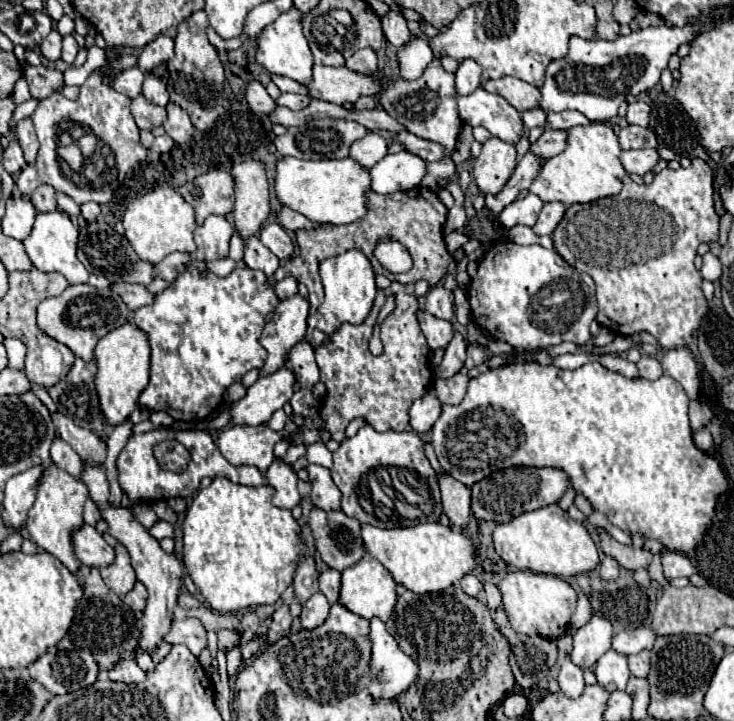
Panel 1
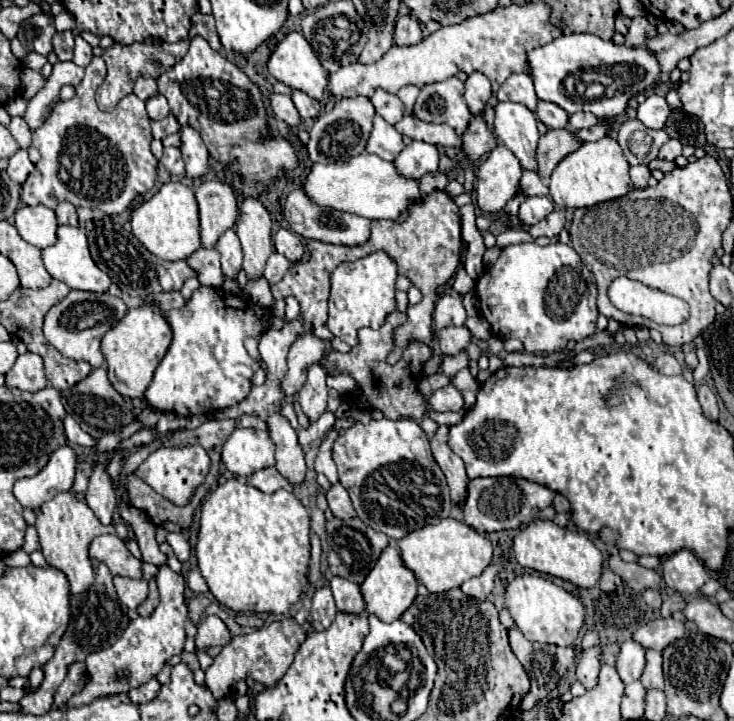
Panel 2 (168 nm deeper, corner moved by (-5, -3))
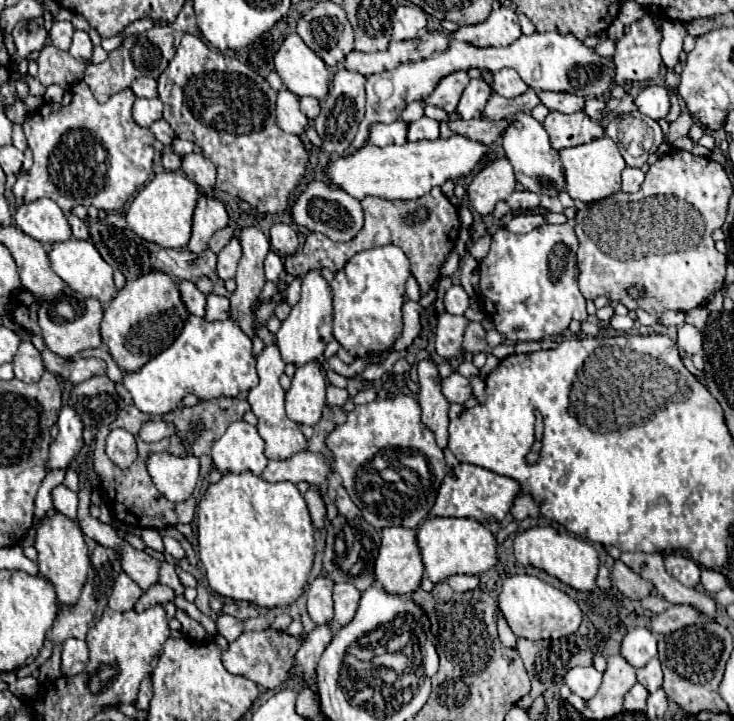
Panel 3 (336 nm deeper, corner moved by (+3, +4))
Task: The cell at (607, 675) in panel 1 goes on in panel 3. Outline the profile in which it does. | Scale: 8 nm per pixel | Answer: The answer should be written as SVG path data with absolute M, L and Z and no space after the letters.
M636 627L624 635L620 653L632 667L644 667L656 655L656 635L646 627Z

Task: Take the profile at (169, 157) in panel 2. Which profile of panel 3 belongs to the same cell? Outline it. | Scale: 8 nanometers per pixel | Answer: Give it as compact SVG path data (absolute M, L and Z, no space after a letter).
M166 149L162 153L162 165L166 171L176 171L180 169L180 155L176 155L172 149Z

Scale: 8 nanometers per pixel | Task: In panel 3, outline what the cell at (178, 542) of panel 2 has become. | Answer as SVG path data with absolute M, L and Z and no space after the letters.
M164 537L164 547L166 547L166 553L174 559L174 561L180 561L186 557L186 551L182 547L182 543L174 537Z

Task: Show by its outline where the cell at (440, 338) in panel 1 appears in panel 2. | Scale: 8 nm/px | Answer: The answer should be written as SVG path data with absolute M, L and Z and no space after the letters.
M450 326L440 330L440 350L444 356L454 356L458 352L462 352L468 344L470 344L470 330L466 326Z

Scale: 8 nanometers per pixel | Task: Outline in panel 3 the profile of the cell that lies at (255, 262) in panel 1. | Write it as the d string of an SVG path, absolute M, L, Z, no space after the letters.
M276 251L268 253L268 257L264 261L264 271L266 271L266 279L274 281L274 283L278 283L280 277L284 275L284 265L282 265L282 259Z

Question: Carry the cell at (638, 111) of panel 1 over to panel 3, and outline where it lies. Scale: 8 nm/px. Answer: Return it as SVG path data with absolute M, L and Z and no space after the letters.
M648 85L644 87L636 97L634 103L638 111L654 121L664 119L670 111L670 99L668 99L668 89L658 87L658 85Z

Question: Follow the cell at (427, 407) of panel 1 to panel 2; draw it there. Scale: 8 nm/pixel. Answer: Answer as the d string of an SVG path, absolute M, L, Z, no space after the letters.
M448 384L440 390L436 390L430 398L430 404L434 406L434 410L438 412L466 412L466 402L464 402L464 396L462 392L454 386L454 384Z

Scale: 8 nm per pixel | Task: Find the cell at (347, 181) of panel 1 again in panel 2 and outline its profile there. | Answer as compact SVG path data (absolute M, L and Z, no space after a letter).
M368 152L346 161L314 163L304 184L304 190L314 200L314 204L352 212L368 220L396 220L400 212L408 210L414 202L420 200L420 180L402 176L396 170L394 162L382 160L380 156Z

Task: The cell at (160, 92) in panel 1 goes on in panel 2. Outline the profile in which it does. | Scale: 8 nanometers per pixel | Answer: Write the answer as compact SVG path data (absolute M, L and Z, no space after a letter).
M158 94L158 96L152 96L150 100L146 100L146 112L150 116L150 120L162 120L170 114L170 106L168 106L168 100Z

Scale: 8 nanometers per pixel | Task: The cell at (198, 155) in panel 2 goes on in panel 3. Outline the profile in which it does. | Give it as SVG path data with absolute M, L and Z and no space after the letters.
M188 153L182 157L182 171L198 185L198 193L214 195L216 169L204 153Z

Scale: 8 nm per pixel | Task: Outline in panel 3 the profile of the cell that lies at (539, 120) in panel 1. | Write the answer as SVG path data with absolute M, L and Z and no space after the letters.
M540 91L538 93L542 105L546 105L550 111L560 111L560 113L574 113L580 111L584 105L582 97L570 95L570 93L546 93Z

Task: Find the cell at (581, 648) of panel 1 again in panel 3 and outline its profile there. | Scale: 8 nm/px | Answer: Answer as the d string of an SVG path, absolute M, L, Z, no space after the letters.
M574 667L570 669L570 673L566 673L564 681L572 689L572 693L580 695L582 699L590 699L596 695L602 683L602 673L594 667Z

